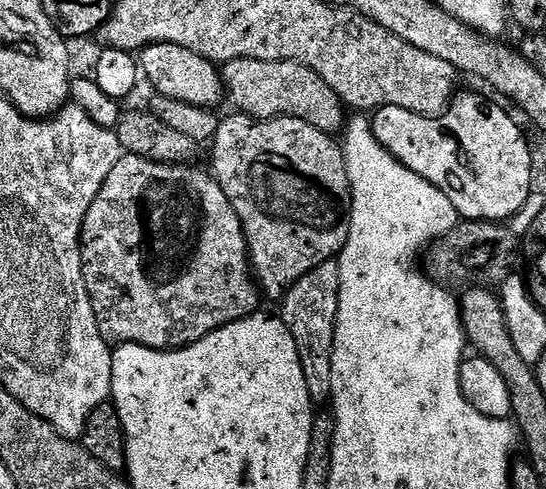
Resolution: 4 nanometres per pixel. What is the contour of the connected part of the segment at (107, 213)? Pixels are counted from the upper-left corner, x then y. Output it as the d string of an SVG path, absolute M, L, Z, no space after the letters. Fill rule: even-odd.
M123 154L120 161L108 173L108 181L96 193L96 201L88 209L82 226L82 272L84 285L90 294L92 309L96 313L96 325L100 333L111 345L135 343L151 347L157 351L173 351L179 347L189 347L191 343L208 337L216 329L241 319L259 310L260 288L252 274L252 264L248 258L246 238L242 232L240 219L232 209L228 197L224 197L224 189L214 180L209 170L201 171L198 165L184 163L157 163L148 161L144 157Z

